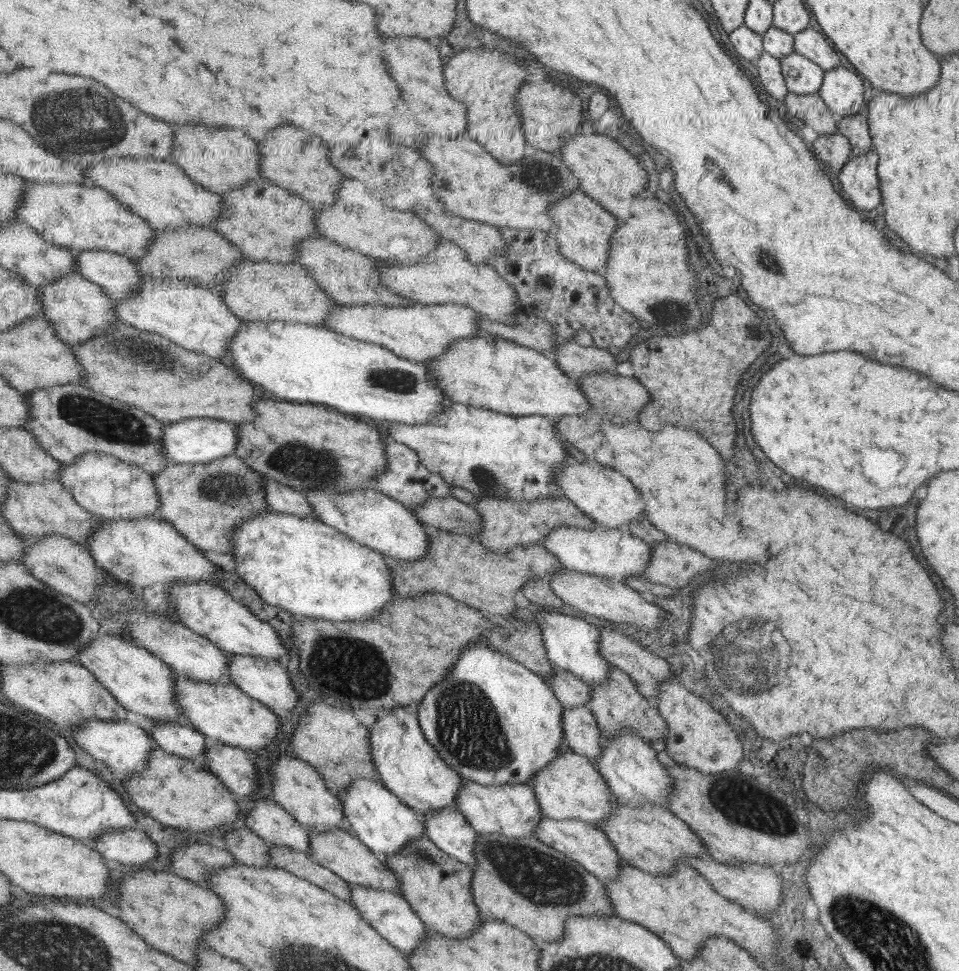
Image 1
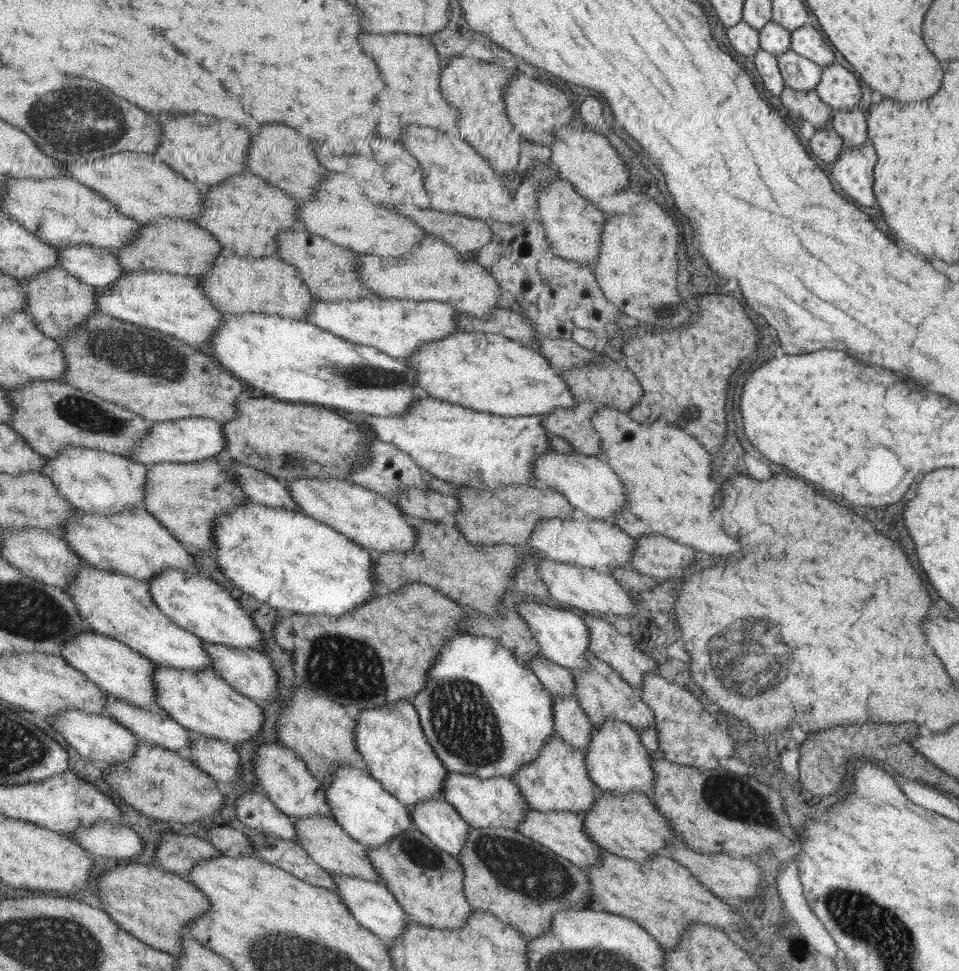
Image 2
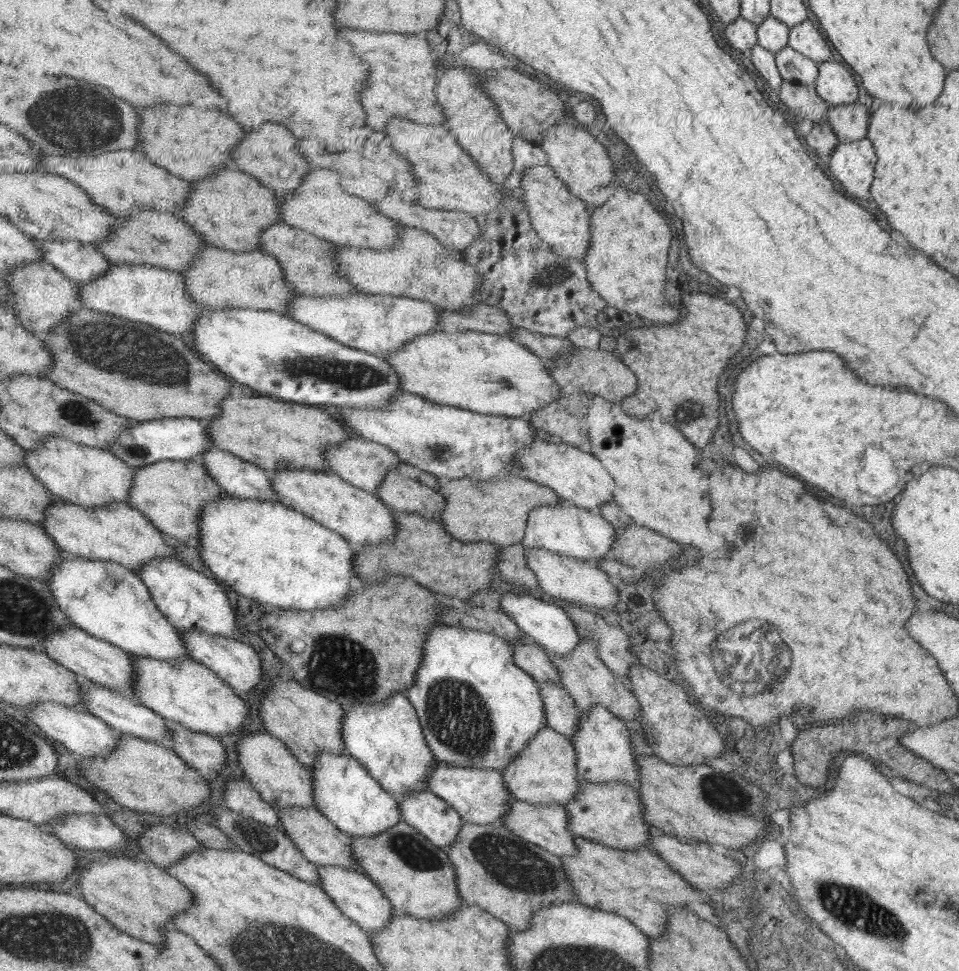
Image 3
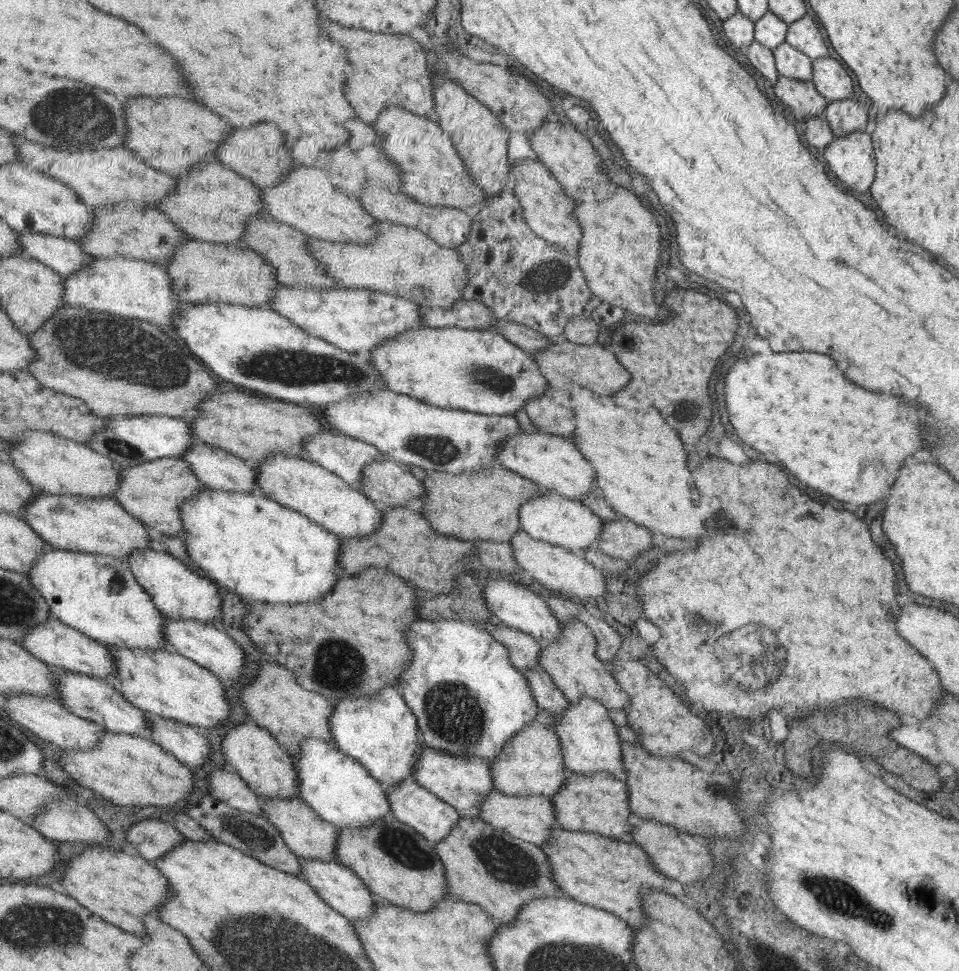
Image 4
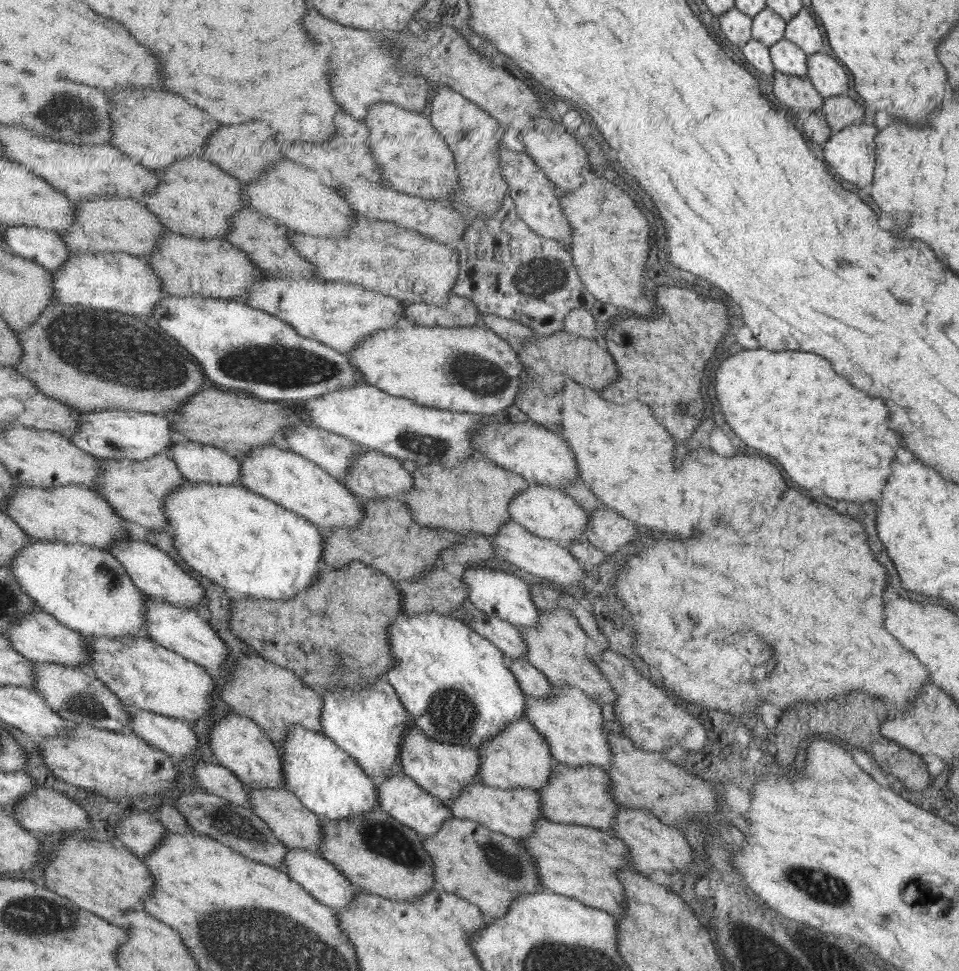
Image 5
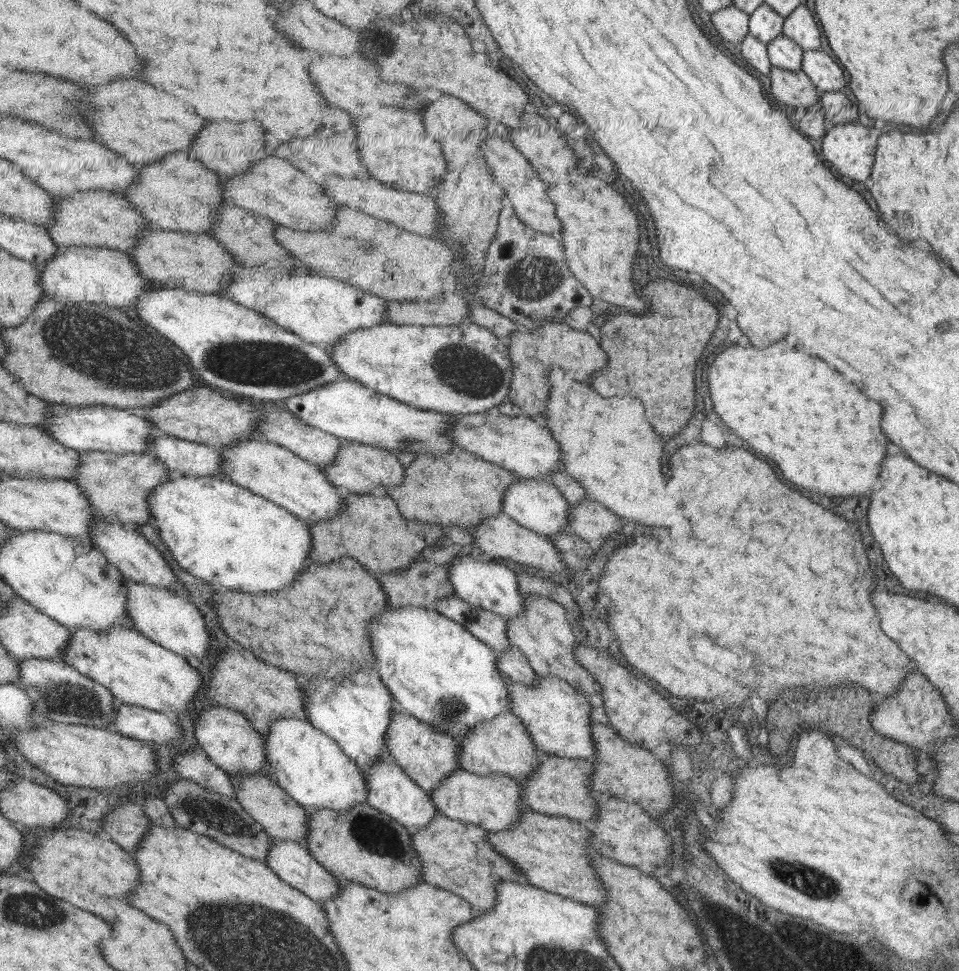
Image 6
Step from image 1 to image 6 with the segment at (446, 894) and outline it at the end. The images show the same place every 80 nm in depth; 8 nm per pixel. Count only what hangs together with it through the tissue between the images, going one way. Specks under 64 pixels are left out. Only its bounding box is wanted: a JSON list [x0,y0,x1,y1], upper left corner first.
[303,802,423,894]

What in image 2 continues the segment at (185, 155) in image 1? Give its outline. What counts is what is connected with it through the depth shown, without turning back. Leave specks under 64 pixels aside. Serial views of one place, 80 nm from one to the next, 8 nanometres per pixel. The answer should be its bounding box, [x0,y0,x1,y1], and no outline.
[155,114,249,189]

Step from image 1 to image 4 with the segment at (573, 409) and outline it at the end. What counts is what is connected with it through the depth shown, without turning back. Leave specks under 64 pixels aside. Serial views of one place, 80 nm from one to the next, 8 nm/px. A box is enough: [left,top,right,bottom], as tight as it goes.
[368,325,548,415]

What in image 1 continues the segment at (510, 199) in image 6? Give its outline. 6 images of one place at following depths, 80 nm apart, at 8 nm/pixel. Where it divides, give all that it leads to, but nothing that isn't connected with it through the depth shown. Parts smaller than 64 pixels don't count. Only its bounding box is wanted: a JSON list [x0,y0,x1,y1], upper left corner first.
[546,190,617,274]

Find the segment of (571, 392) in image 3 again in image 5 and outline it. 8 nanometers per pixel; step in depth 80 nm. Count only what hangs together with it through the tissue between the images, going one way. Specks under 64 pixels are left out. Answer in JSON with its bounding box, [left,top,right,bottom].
[513,329,617,430]

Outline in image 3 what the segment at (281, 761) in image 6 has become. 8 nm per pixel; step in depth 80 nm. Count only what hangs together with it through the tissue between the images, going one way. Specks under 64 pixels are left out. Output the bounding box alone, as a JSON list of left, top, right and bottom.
[308,752,401,837]

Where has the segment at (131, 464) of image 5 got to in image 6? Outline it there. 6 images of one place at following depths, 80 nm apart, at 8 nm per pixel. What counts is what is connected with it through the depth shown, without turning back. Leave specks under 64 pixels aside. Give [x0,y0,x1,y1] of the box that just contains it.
[70,451,172,525]

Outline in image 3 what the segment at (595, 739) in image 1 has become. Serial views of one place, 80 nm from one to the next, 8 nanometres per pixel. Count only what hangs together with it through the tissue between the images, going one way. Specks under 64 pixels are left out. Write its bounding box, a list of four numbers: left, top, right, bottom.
[537,682,581,739]

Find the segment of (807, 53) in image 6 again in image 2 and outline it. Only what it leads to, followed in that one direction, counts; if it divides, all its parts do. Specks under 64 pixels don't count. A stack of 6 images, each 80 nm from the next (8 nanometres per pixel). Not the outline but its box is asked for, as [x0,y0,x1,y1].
[814,62,861,112]

